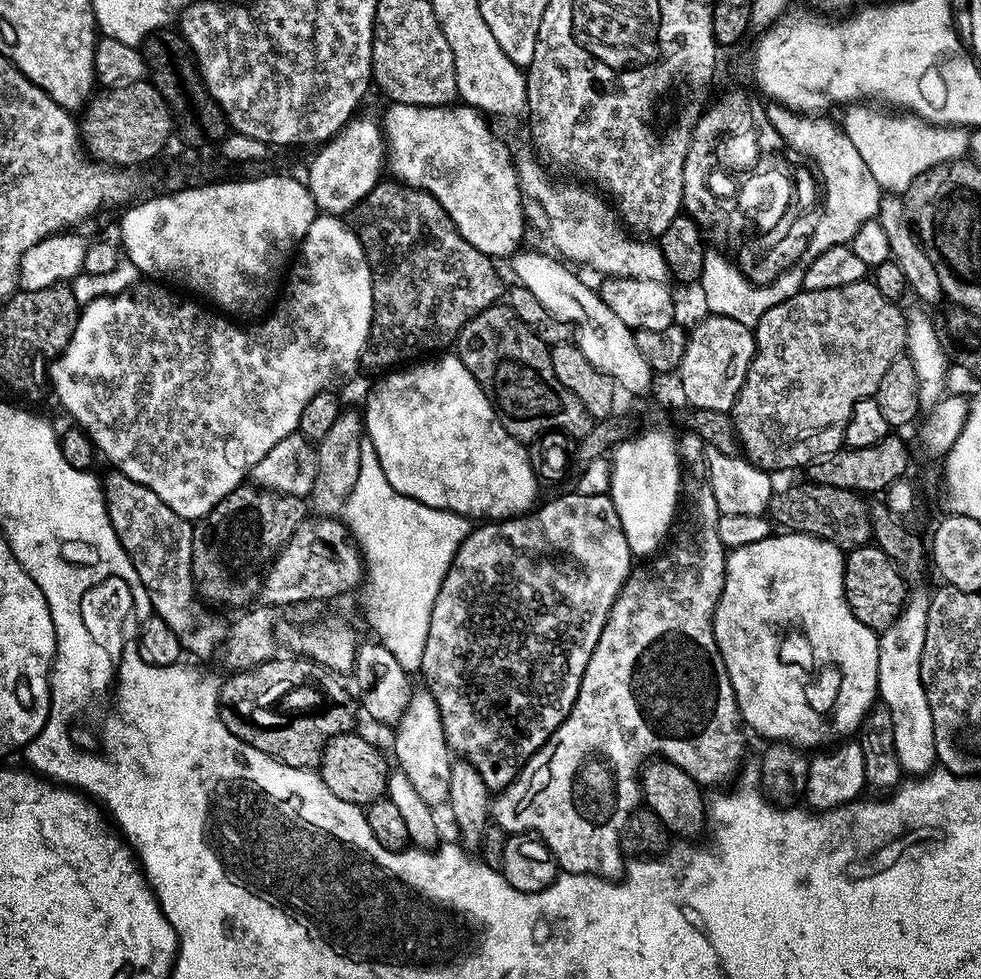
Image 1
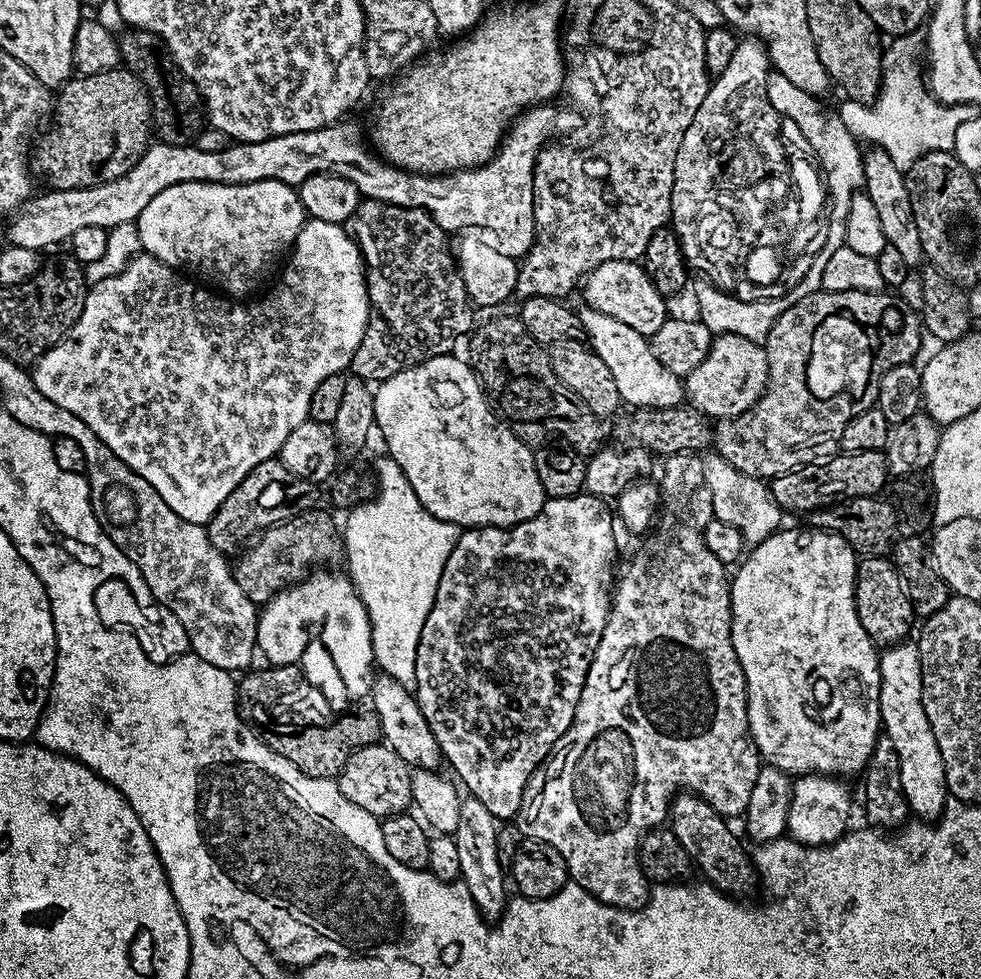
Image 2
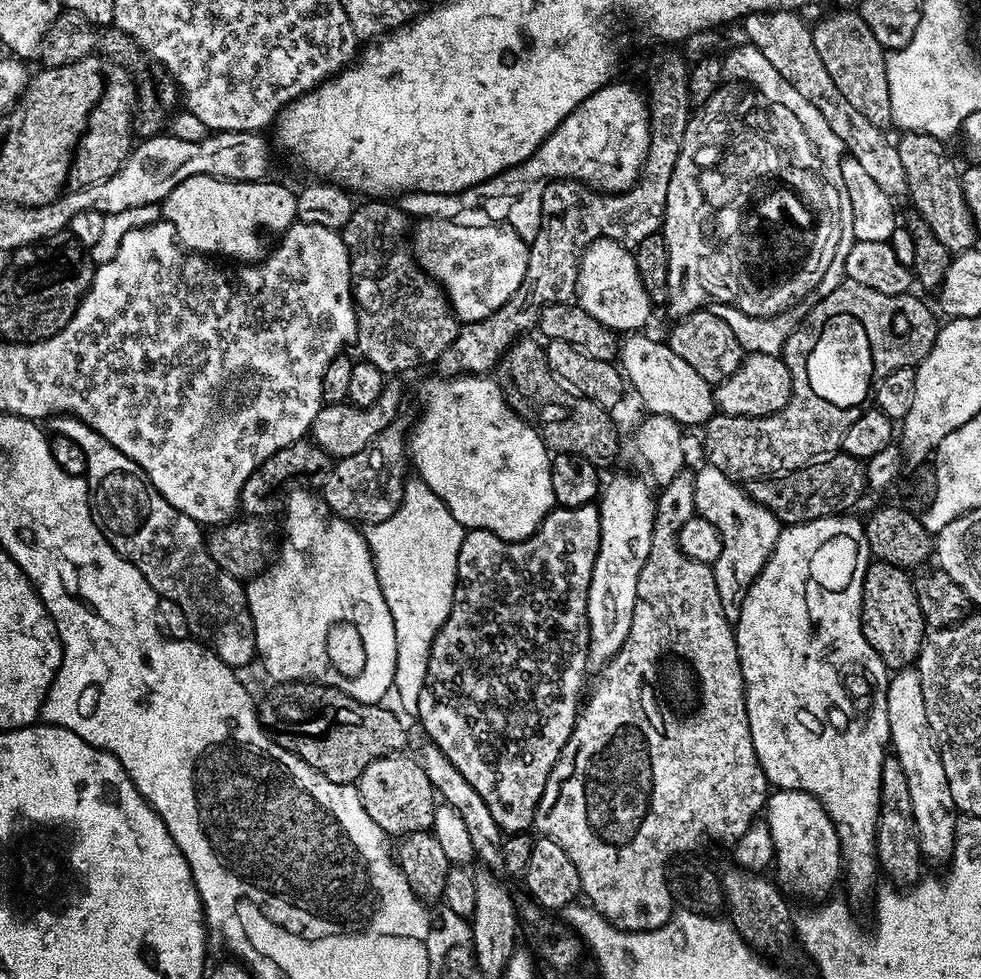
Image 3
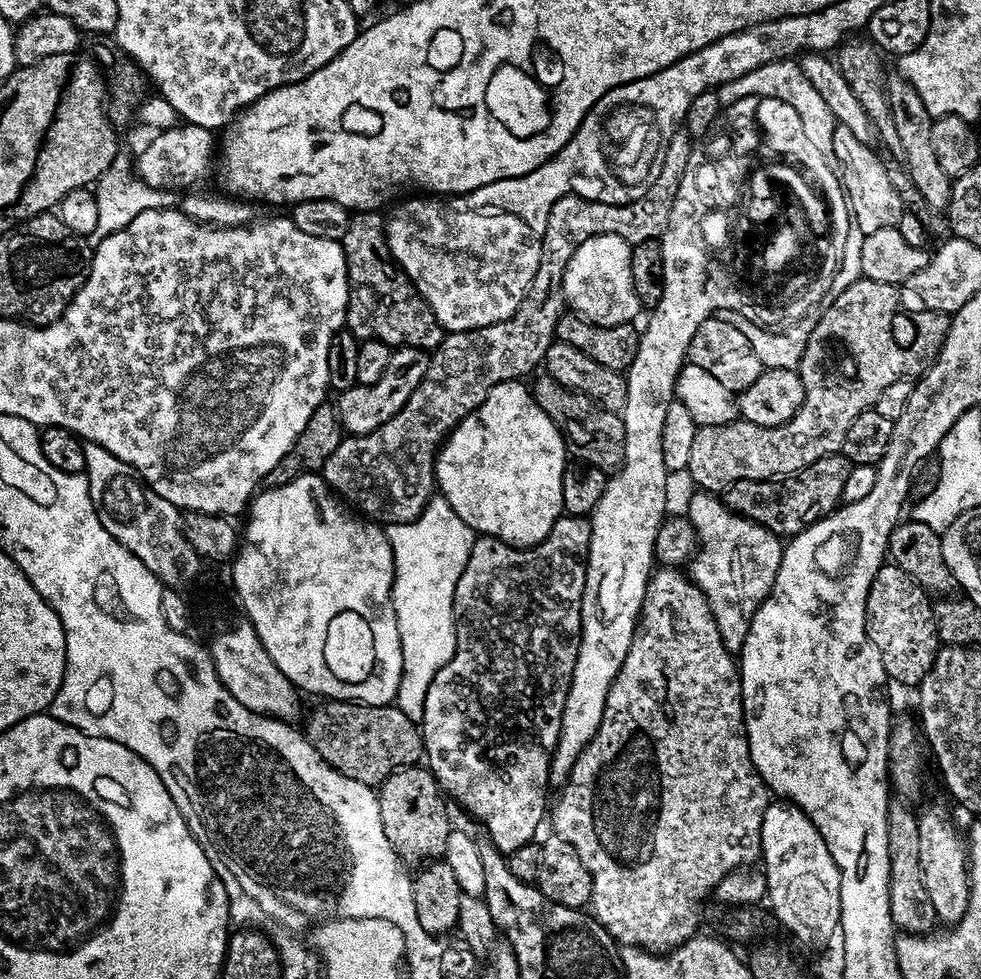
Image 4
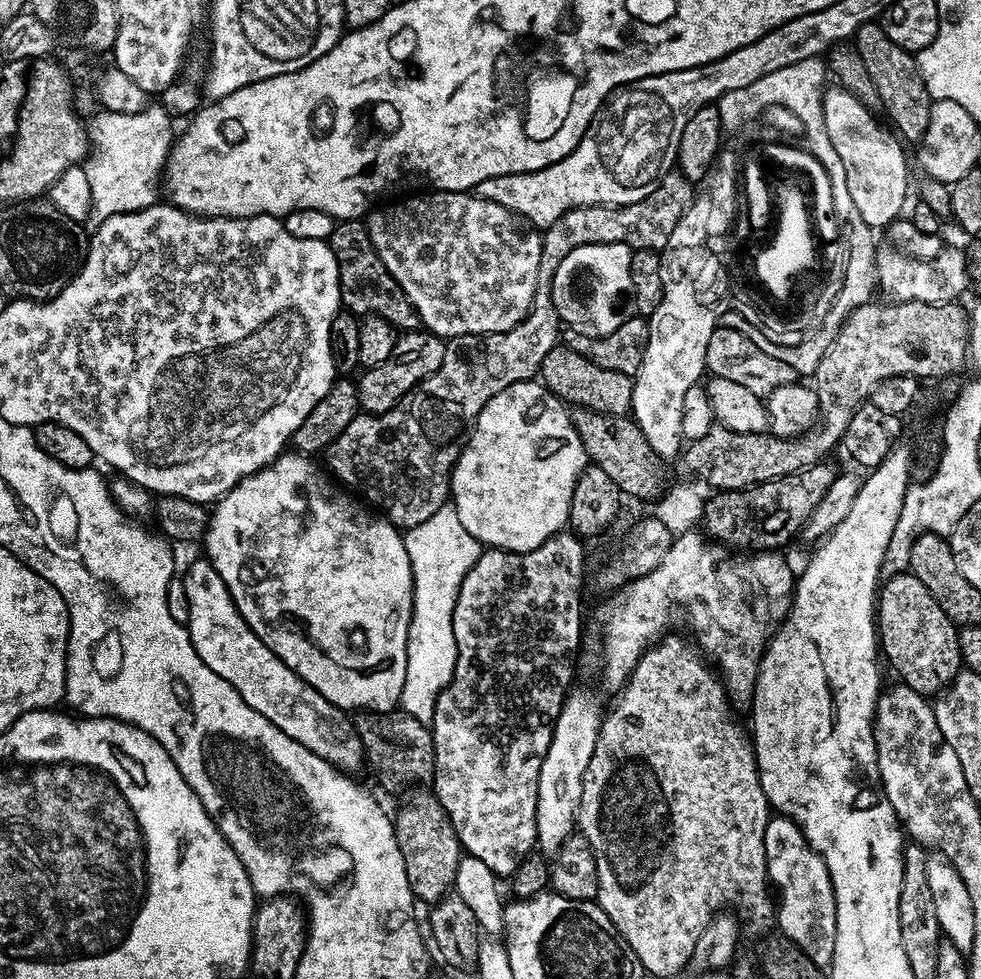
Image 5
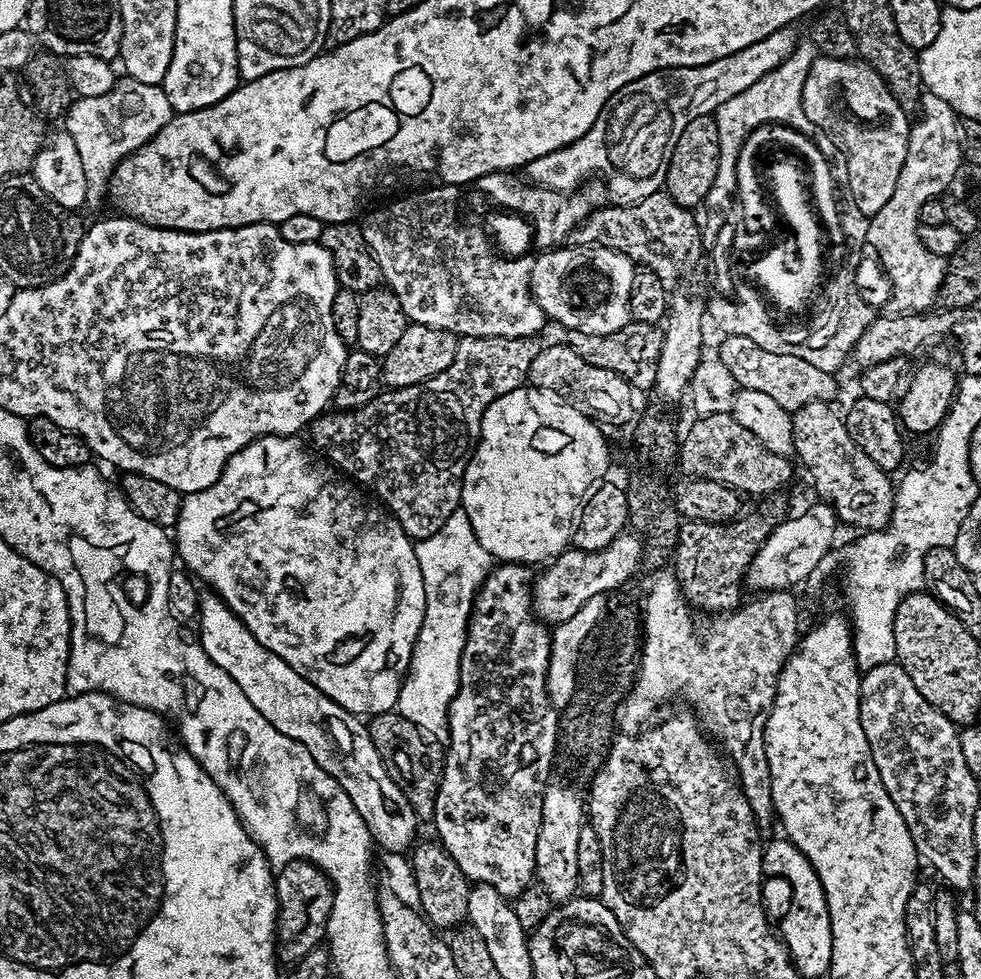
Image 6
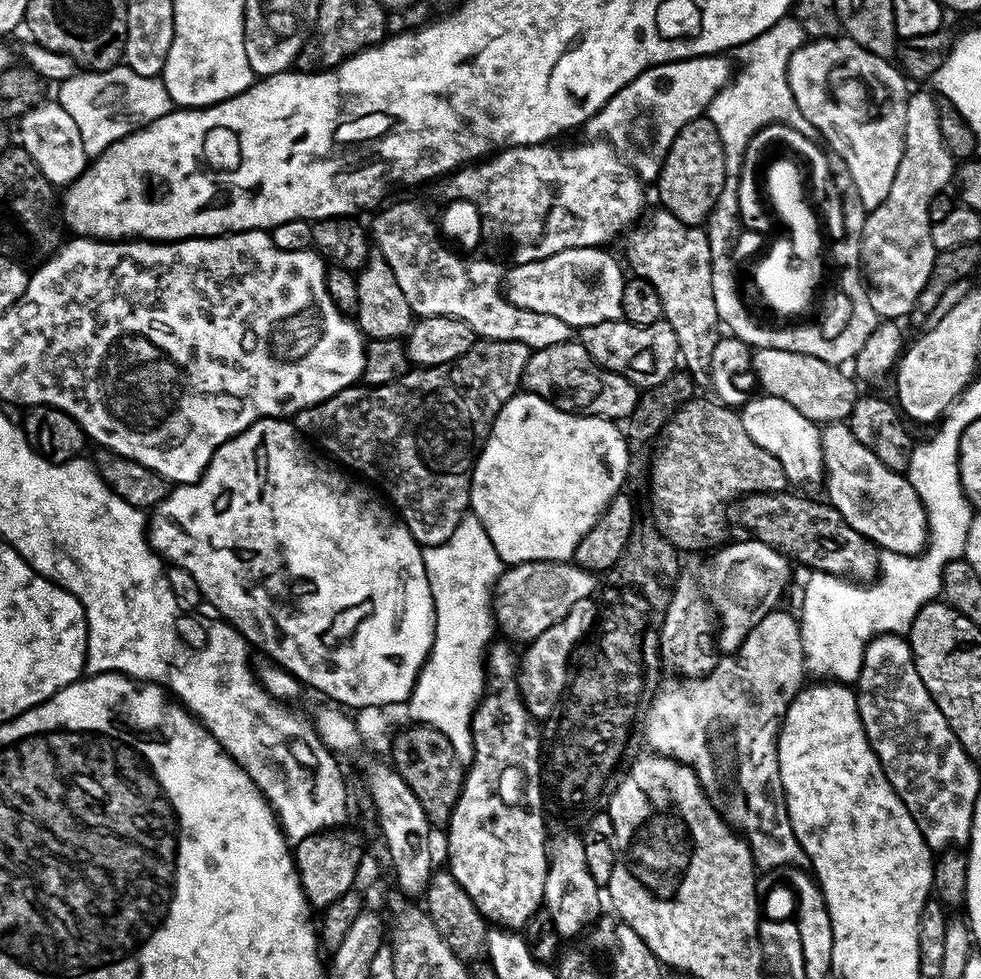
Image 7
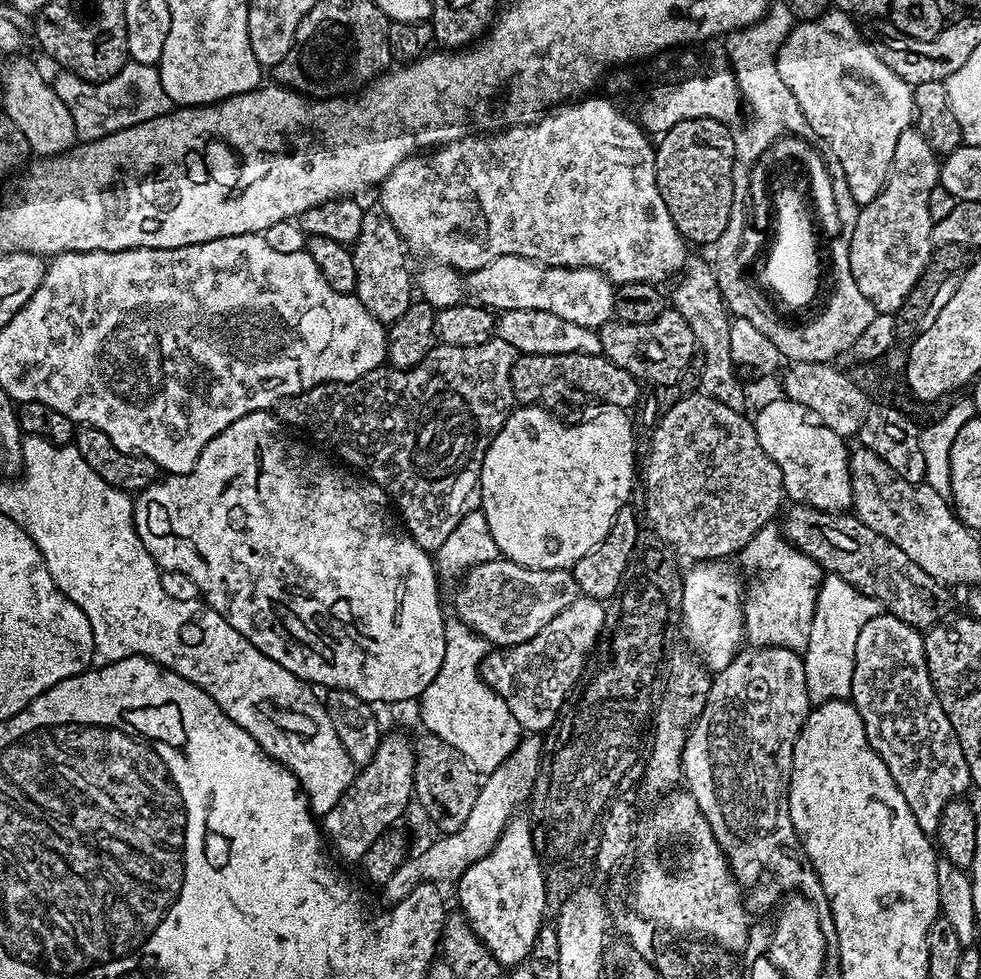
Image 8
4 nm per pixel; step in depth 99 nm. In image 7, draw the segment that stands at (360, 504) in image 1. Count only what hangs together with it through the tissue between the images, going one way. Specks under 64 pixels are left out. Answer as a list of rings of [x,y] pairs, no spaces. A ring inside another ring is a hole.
[[[465,514],[454,526],[454,534],[441,544],[430,544],[423,549],[426,578],[430,582],[430,594],[434,598],[434,646],[428,655],[428,661],[420,667],[419,678],[412,688],[407,700],[409,719],[413,723],[424,724],[445,734],[454,747],[460,764],[465,766],[473,760],[472,718],[480,699],[486,691],[486,653],[493,643],[494,617],[491,603],[484,604],[448,604],[448,596],[484,596],[487,597],[496,586],[496,580],[506,565],[501,560],[498,550],[494,550],[494,542],[490,542],[490,534],[486,534],[486,526],[477,516]]]

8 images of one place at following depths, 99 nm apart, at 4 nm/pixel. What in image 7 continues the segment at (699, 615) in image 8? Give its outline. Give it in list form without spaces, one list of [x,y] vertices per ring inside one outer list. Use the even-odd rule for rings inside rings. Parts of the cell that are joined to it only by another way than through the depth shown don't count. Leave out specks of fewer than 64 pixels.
[[[755,538],[743,539],[728,545],[725,543],[716,550],[718,552],[713,556],[708,572],[709,584],[706,584],[709,600],[717,613],[720,613],[721,626],[716,636],[717,647],[726,654],[736,652],[738,646],[745,640],[746,634],[779,605],[777,602],[790,580],[790,567],[792,567],[791,560],[783,552],[770,547],[768,543],[762,543]]]

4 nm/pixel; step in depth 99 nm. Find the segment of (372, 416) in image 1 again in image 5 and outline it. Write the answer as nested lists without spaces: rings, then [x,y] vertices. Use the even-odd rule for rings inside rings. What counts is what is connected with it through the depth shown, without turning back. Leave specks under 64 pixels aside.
[[[533,378],[514,382],[514,386],[506,386],[506,390],[494,394],[494,398],[490,398],[490,402],[486,402],[486,406],[482,406],[476,419],[476,427],[469,434],[468,444],[460,452],[458,462],[452,471],[450,502],[458,510],[458,519],[462,522],[462,526],[466,526],[466,530],[470,530],[470,534],[474,534],[474,538],[480,541],[481,545],[488,548],[502,548],[506,552],[529,552],[542,546],[542,542],[546,542],[555,532],[561,531],[567,525],[570,498],[574,494],[574,486],[589,463],[582,438],[572,424],[569,409],[564,401],[559,396],[555,396],[550,389],[544,387],[539,379]]]

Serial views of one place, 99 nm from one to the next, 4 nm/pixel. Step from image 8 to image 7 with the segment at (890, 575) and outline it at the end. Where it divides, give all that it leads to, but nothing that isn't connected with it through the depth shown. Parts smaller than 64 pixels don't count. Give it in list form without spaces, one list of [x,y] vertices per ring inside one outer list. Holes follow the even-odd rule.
[[[795,491],[783,492],[751,492],[749,496],[739,497],[735,505],[736,516],[745,528],[749,537],[768,543],[770,547],[783,552],[788,559],[797,565],[809,564],[812,572],[825,572],[835,576],[843,576],[853,582],[872,582],[878,576],[878,549],[866,537],[858,534],[858,530],[851,528],[838,514],[838,510],[830,503],[807,500],[804,496],[795,496]]]

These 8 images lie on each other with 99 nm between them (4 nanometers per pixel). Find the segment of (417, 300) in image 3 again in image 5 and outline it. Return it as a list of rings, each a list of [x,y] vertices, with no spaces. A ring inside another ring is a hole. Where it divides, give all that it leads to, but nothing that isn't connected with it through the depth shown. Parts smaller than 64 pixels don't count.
[[[363,219],[341,220],[326,242],[332,248],[338,262],[340,279],[340,302],[347,311],[357,318],[381,316],[393,324],[397,330],[416,330],[421,327],[420,315],[412,311],[412,303],[406,298],[402,286],[386,270],[374,242],[370,242],[367,223]]]

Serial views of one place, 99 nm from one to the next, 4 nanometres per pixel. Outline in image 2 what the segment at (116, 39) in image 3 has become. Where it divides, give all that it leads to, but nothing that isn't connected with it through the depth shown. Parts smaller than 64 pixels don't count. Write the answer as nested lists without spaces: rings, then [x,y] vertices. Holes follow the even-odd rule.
[[[138,28],[128,30],[125,36],[119,37],[119,41],[123,67],[139,76],[142,86],[148,92],[155,135],[166,144],[191,145],[198,133],[206,127],[204,99],[198,86],[194,86],[194,82],[190,82],[190,78],[182,74],[174,58],[168,53],[162,36]]]

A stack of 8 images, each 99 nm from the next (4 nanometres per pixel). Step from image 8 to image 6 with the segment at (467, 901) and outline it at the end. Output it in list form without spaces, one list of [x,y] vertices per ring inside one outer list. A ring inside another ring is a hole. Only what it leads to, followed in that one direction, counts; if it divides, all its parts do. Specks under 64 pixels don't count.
[[[500,562],[489,572],[476,594],[476,602],[472,606],[472,619],[468,622],[468,637],[462,650],[460,685],[448,707],[449,738],[444,757],[444,774],[440,779],[440,790],[436,795],[436,809],[431,819],[431,823],[436,824],[437,834],[435,835],[439,843],[443,844],[450,858],[458,862],[458,870],[462,870],[462,874],[466,874],[469,881],[494,886],[498,894],[509,898],[522,894],[522,890],[526,890],[526,886],[533,883],[536,875],[536,843],[542,822],[542,798],[545,789],[545,785],[540,784],[540,780],[549,779],[547,776],[552,772],[552,759],[556,756],[556,748],[558,752],[558,709],[550,702],[546,686],[552,634],[549,625],[545,624],[532,608],[533,583],[534,572],[529,565]]]

